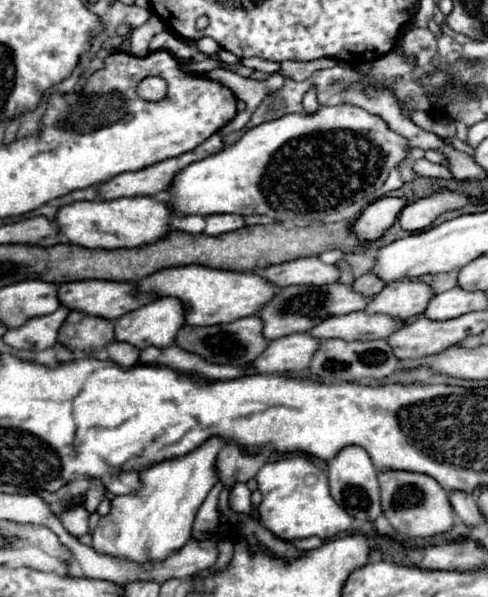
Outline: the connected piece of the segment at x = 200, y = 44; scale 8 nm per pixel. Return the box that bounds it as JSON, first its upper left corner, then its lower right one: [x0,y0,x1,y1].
[195,38,221,56]

